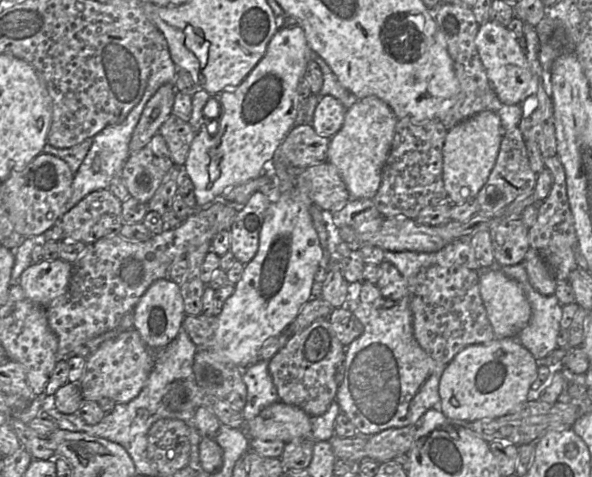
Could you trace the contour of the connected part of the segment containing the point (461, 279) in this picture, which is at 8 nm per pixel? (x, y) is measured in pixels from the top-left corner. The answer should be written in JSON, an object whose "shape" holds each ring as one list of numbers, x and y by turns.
{"shape":[[387,261,379,265,377,287,383,298,395,302,409,296,413,334,421,348,436,362,448,364,455,355,472,344,492,341,495,336,480,296,478,273,465,266,434,265,417,275,417,286,411,291,408,281]]}

